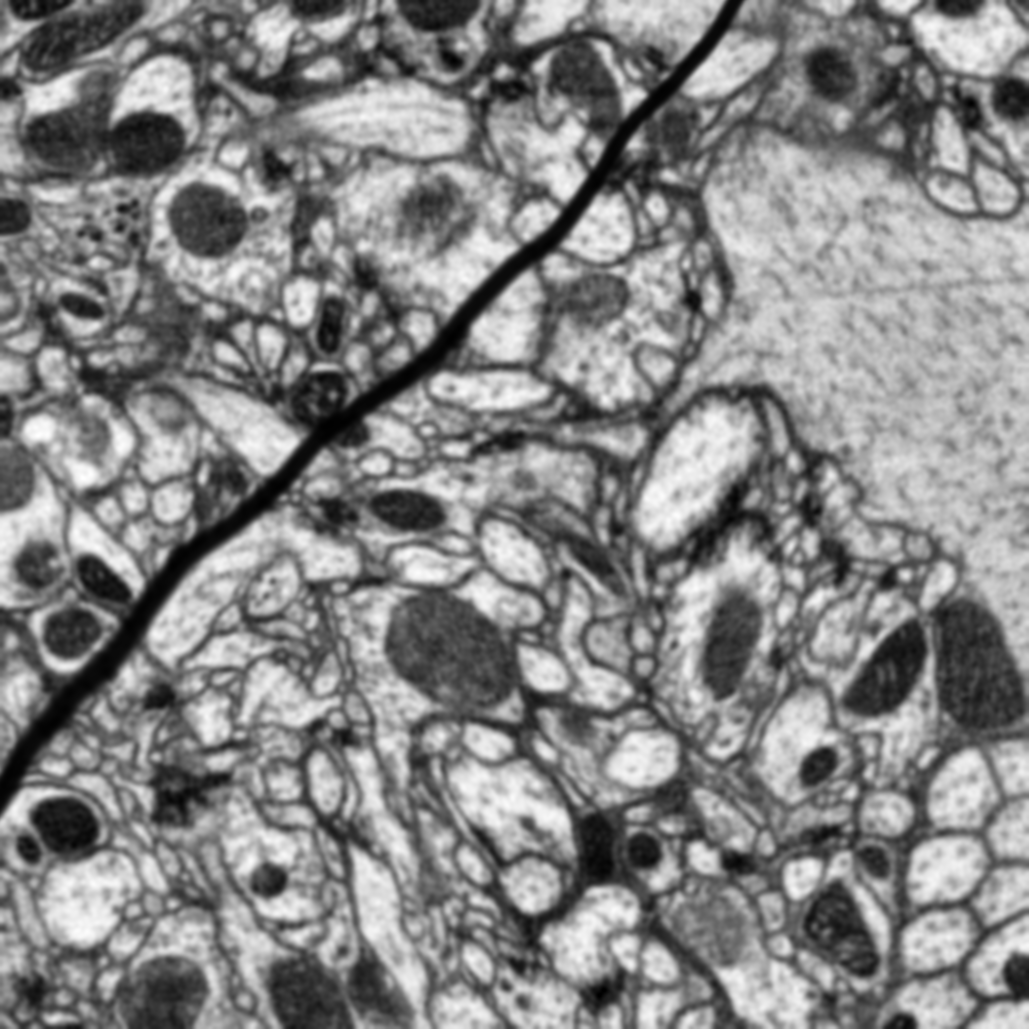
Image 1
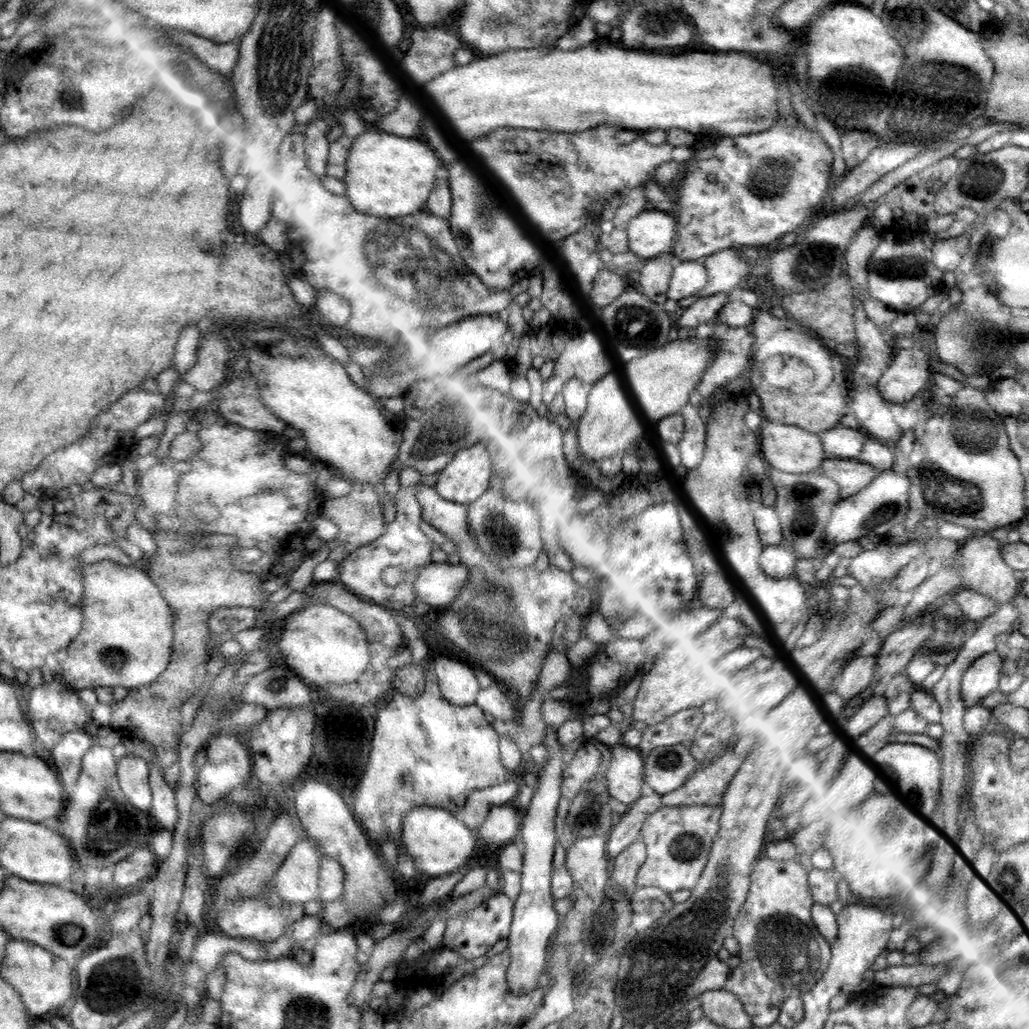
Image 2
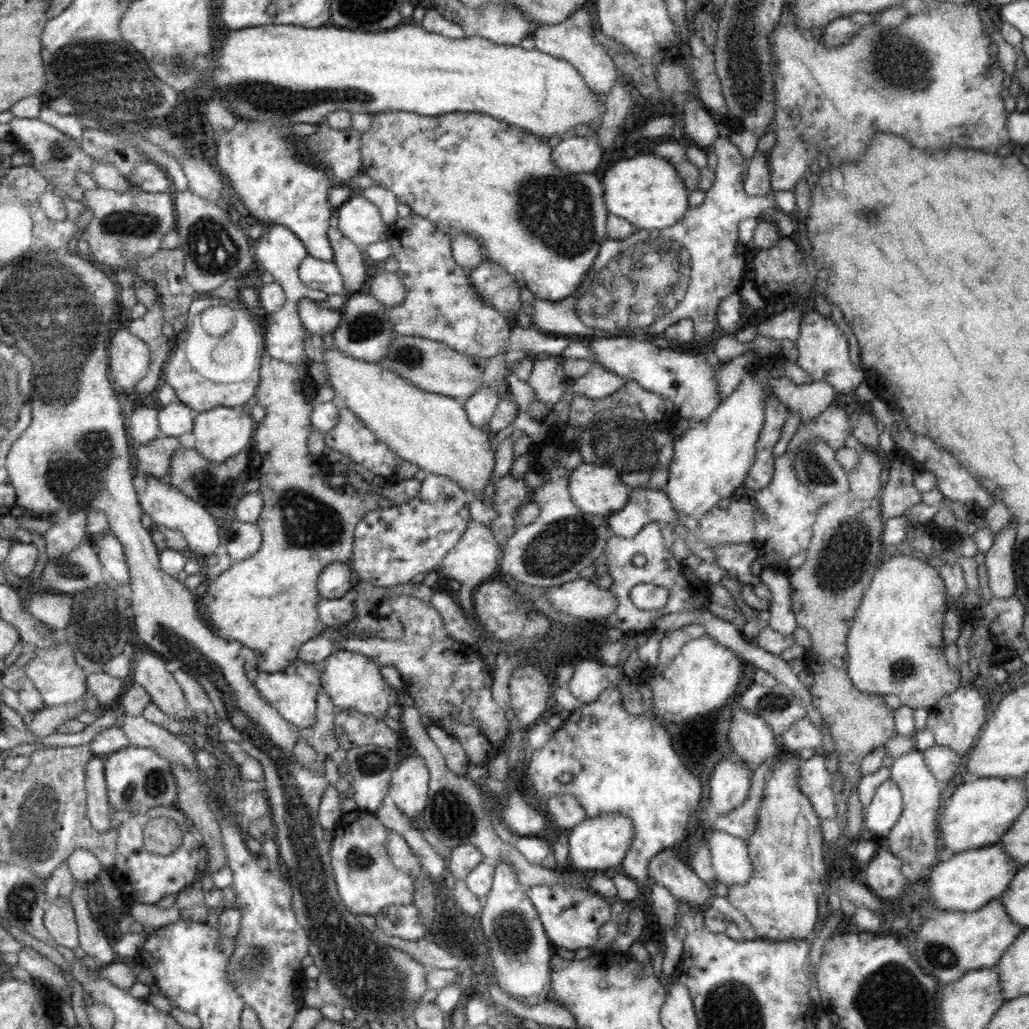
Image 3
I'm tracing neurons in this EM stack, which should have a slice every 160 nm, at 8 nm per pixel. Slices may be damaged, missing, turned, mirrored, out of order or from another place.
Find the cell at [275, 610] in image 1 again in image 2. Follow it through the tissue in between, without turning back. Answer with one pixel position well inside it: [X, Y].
[651, 554]

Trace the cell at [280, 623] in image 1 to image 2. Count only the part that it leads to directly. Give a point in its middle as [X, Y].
[693, 621]

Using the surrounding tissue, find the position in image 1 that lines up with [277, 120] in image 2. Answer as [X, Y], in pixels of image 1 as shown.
[681, 175]

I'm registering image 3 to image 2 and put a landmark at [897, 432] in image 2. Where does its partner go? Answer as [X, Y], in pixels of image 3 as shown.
[130, 407]

